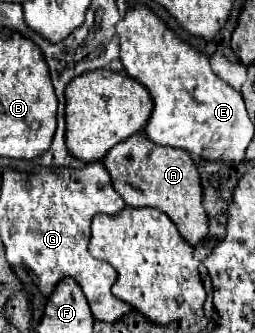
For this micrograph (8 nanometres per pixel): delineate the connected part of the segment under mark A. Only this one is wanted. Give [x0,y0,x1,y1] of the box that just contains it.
[104,132,208,246]

